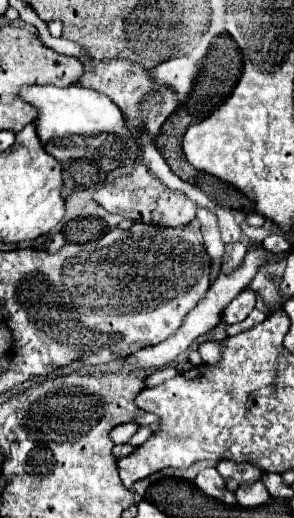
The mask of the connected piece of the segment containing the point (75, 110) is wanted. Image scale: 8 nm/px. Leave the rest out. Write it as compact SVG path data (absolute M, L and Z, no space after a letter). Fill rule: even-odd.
M23 86L19 98L37 108L37 136L47 154L55 160L65 162L71 158L103 160L105 170L133 168L141 162L141 148L133 142L131 132L125 128L125 118L121 110L109 100L107 94L83 86Z

